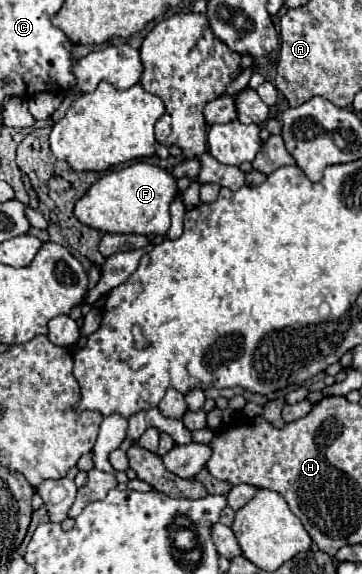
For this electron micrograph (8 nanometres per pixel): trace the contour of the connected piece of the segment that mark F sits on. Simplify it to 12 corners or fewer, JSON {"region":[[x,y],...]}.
{"region":[[150,163],[98,179],[76,203],[100,233],[166,235],[176,179]]}

